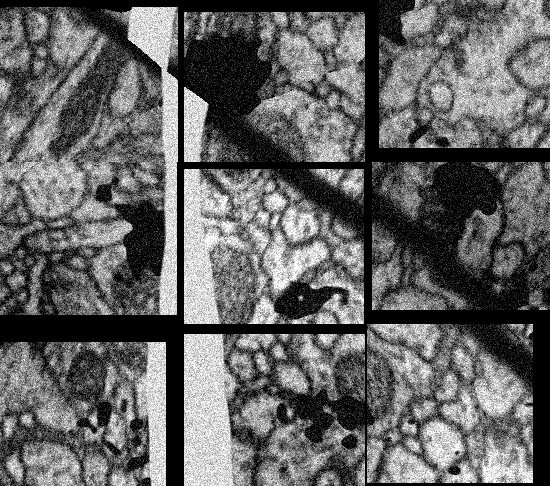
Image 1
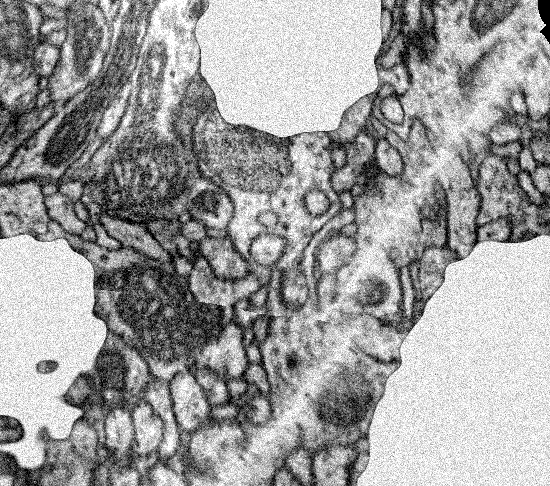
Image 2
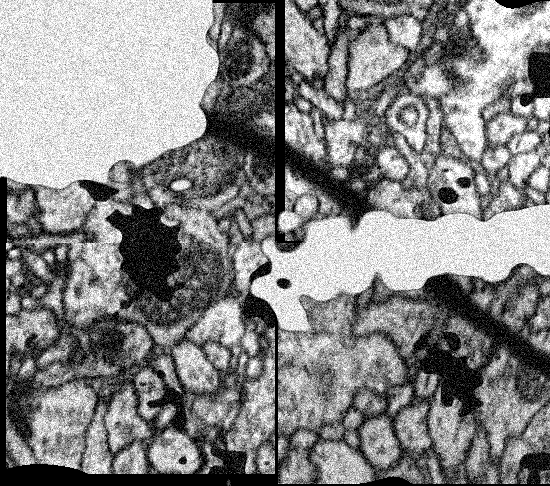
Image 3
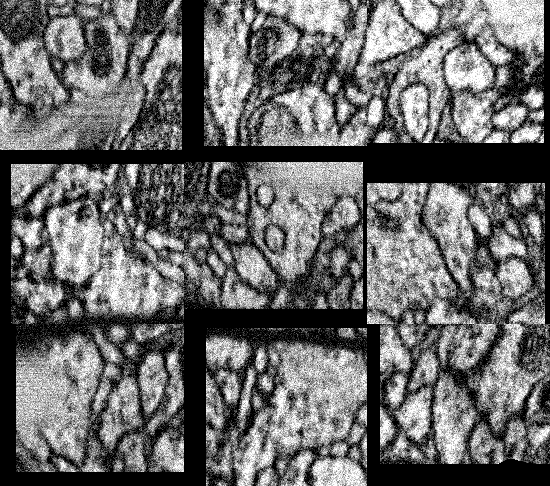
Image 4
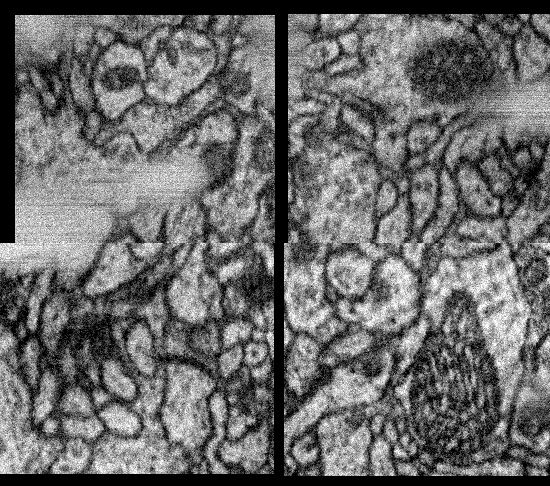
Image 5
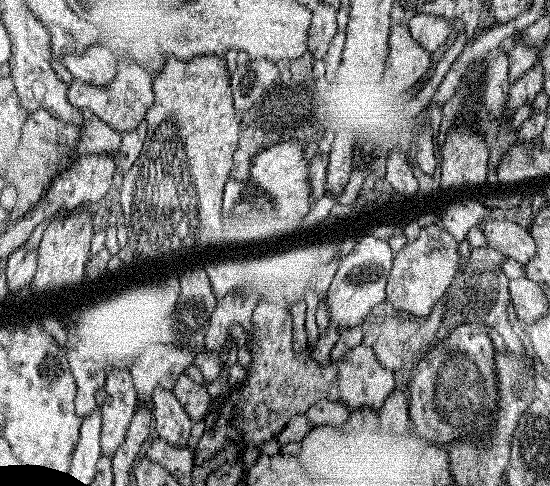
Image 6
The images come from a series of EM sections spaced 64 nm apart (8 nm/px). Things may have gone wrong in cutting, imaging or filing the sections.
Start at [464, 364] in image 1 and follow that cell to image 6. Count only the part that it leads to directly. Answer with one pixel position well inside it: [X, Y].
[395, 414]

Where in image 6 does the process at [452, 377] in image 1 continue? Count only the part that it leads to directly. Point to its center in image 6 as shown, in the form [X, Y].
[363, 431]

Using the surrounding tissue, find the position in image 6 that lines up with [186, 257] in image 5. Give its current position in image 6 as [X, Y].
[469, 34]

